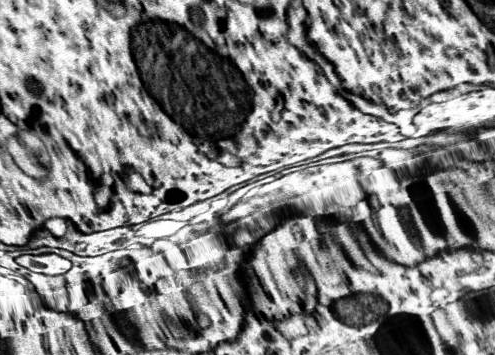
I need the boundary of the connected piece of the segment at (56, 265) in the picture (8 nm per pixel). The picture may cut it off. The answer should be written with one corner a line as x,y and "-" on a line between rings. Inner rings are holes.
21,255
17,261
25,269
43,275
63,275
71,269
71,261
59,255

